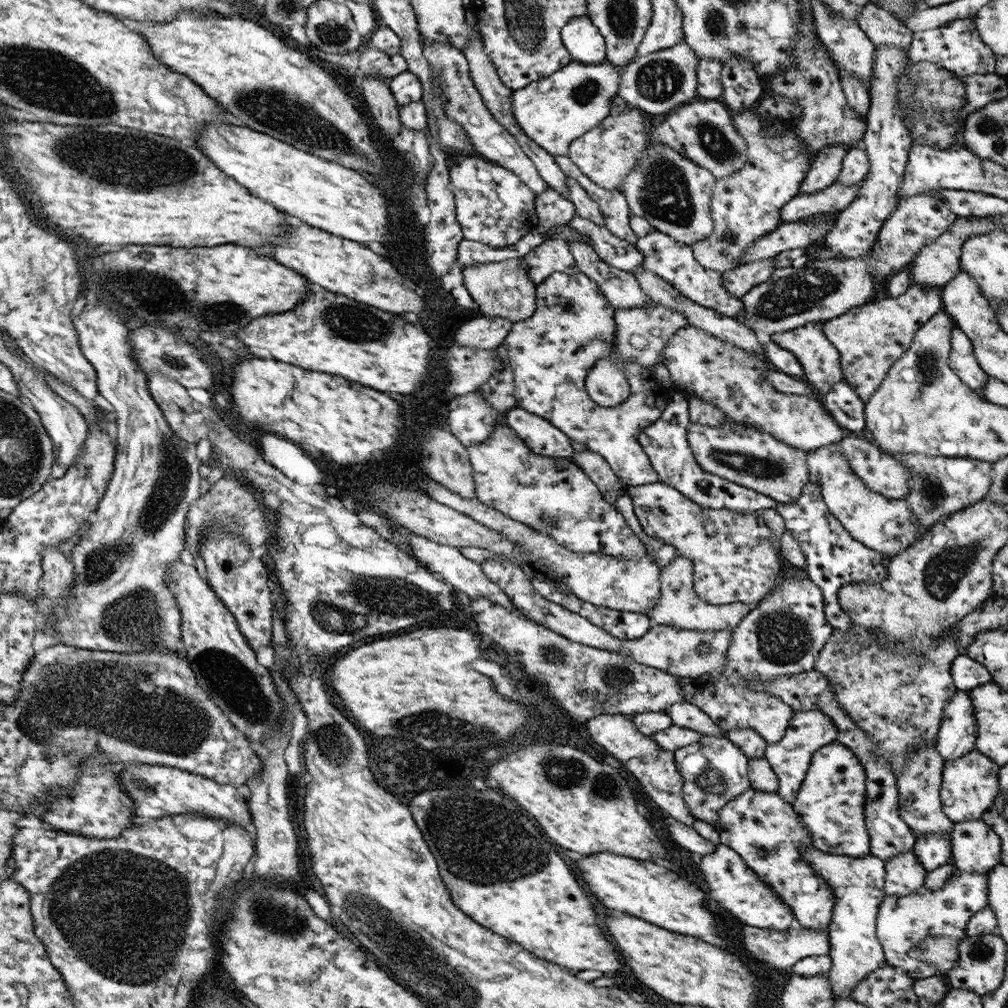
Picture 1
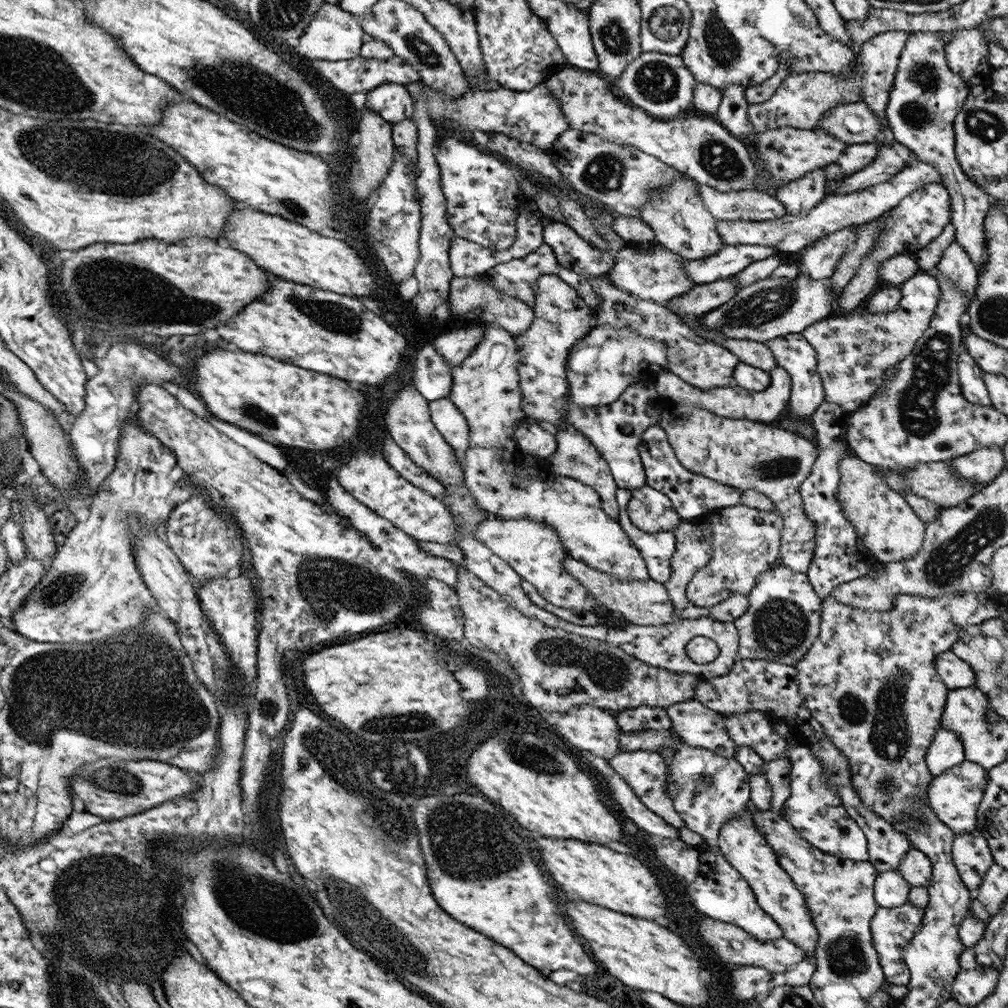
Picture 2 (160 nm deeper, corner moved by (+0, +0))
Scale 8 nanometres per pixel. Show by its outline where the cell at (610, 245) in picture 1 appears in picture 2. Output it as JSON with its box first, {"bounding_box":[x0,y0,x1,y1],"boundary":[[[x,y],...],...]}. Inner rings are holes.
{"bounding_box":[544,222,615,277],"boundary":[[[560,222],[544,224],[545,244],[552,247],[558,265],[572,270],[582,277],[607,274],[614,268],[615,256],[608,249],[598,250],[595,246],[576,235],[568,225]]]}

